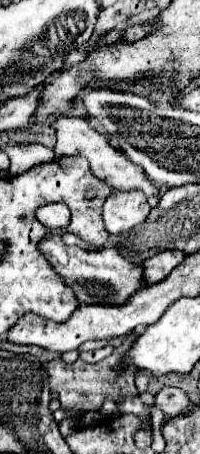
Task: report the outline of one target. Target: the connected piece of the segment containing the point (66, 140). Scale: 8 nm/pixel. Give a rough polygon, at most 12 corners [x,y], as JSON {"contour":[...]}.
{"contour":[[86,119],[56,121],[56,159],[82,155],[116,191],[160,189]]}

